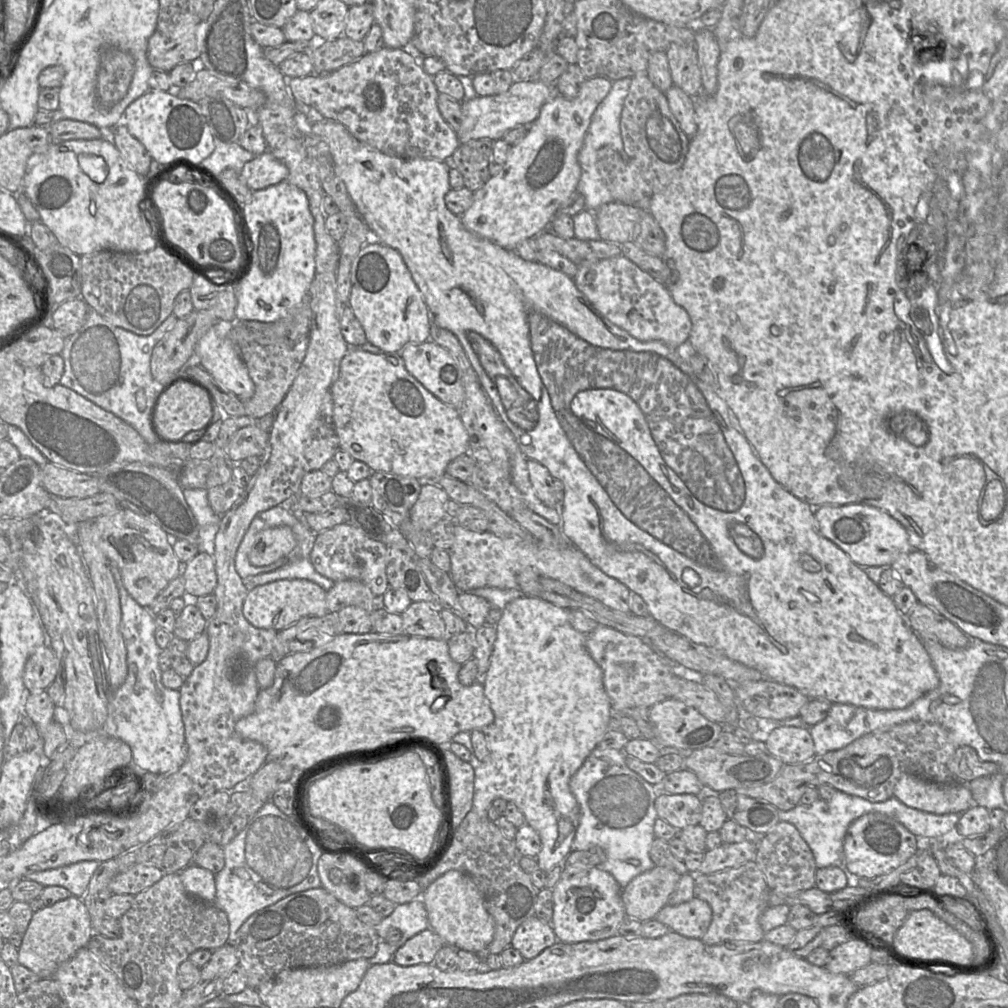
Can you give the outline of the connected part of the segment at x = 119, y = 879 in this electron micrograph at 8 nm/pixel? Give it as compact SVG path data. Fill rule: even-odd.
M139 864L115 876L109 888L112 894L135 896L159 882L162 877L158 868Z

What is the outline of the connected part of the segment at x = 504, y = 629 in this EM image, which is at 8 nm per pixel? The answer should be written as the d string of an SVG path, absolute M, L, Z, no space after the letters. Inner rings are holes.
M537 597L514 599L503 609L496 624L490 666L480 680L494 713L494 721L483 729L488 756L479 761L472 752L469 761L475 769L472 810L480 817L487 817L487 810L495 798L513 802L524 814L526 824L539 834L542 847L536 861L544 872L562 864L572 851L580 808L569 782L608 731L613 713L602 670L586 649L586 636L572 627L567 609Z

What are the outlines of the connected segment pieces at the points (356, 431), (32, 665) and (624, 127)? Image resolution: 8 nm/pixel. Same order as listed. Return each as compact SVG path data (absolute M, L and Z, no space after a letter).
M349 348L340 364L338 378L331 387L333 399L333 420L340 441L340 449L348 452L355 460L366 463L373 471L412 477L417 480L434 480L445 473L448 463L455 457L465 454L469 450L469 436L461 420L459 410L443 403L417 381L404 366L402 350L397 353L372 354L359 348Z
M45 644L28 658L23 681L30 693L42 692L60 676L60 661L54 650Z
M646 72L632 77L628 95L624 100L620 128L624 151L629 156L629 161L624 161L621 154L611 147L604 146L597 152L597 168L614 199L613 202L636 206L636 203L642 200L650 200L674 179L686 159L690 138L673 115L666 94L651 82Z

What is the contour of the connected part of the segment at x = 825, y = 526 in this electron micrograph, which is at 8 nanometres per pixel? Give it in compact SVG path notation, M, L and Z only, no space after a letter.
M864 504L822 505L814 508L820 533L840 547L860 567L891 567L901 556L916 550L905 527L887 512Z

